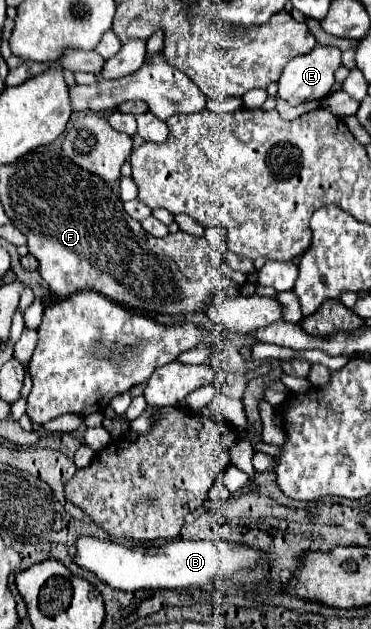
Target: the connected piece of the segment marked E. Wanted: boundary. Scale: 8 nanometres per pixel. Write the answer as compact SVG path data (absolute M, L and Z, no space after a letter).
M316 46L310 54L290 60L278 80L278 98L298 106L312 98L324 98L334 86L334 72L340 66L340 50Z

